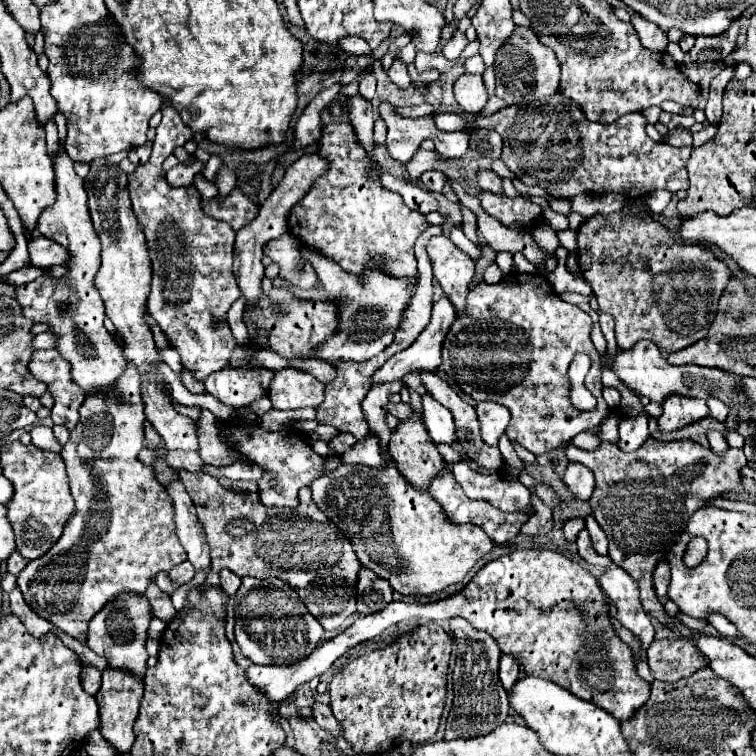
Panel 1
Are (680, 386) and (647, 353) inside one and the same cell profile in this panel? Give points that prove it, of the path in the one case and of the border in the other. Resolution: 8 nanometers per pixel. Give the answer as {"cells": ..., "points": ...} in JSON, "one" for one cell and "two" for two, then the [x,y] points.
{"cells":"one","points":[[656,376]]}

